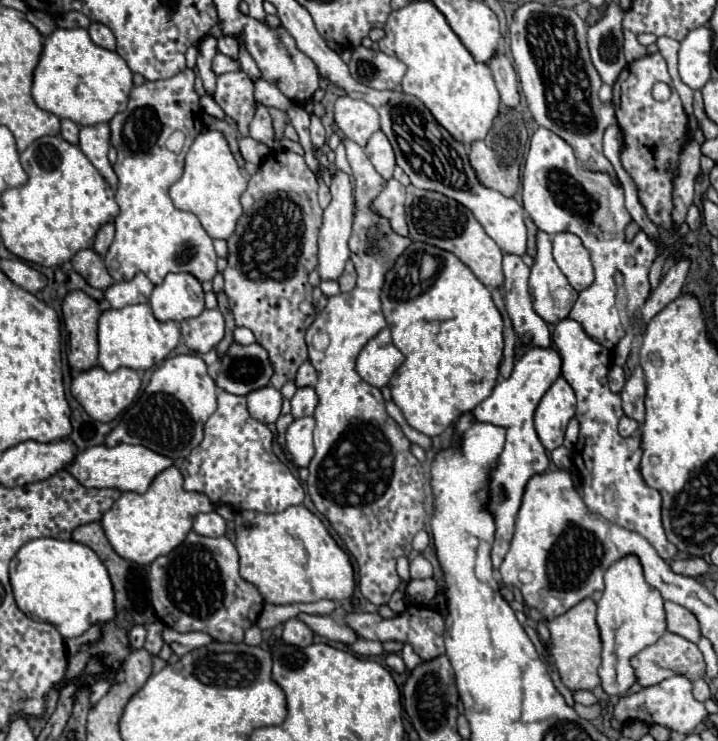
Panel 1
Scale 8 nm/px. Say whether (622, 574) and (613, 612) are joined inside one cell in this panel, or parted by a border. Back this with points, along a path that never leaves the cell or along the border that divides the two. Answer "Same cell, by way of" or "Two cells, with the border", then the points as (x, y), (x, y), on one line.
Same cell, by way of (627, 606)

